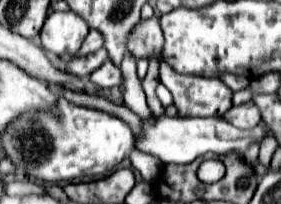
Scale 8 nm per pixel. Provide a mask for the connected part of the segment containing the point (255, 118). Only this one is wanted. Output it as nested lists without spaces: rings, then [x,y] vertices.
[[[250,101],[250,103],[244,103],[244,105],[238,105],[238,107],[230,107],[224,115],[224,121],[236,125],[238,129],[252,129],[254,125],[260,123],[260,113],[256,109],[256,105]]]

